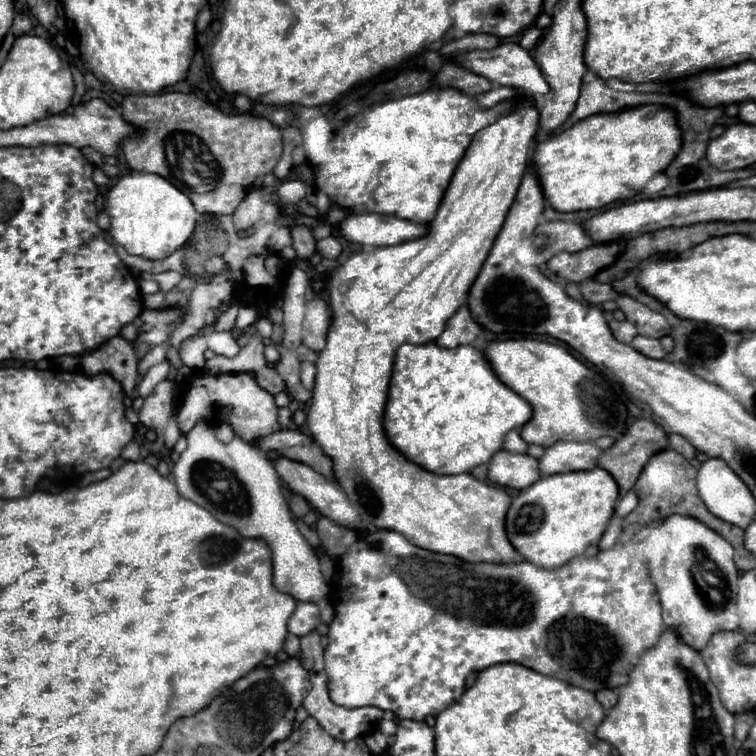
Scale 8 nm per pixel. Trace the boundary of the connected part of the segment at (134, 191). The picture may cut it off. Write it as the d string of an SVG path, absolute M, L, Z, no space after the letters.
M148 172L122 176L108 192L104 210L110 216L110 234L114 242L122 244L128 254L148 260L162 260L182 248L194 234L198 222L198 212L190 198L162 176Z

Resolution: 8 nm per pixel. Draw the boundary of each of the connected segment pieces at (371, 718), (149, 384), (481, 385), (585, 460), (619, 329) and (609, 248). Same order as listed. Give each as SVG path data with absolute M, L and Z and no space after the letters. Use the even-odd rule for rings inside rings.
M316 654L314 658L314 668L310 670L310 684L312 684L312 690L306 694L304 698L304 708L306 712L316 718L320 722L320 726L330 734L334 736L336 740L340 742L350 742L354 738L360 738L364 736L376 722L382 720L382 710L378 708L344 708L344 706L338 706L330 700L328 696L328 678L326 678L326 670L324 670L324 662L322 662L322 654Z
M164 360L164 364L162 364L162 366L166 366L166 370L162 370L158 364L156 364L156 366L152 366L152 368L146 372L146 376L142 378L142 382L138 384L138 388L144 388L144 398L154 390L154 386L156 386L158 382L162 382L162 380L168 376L168 370L170 370L168 360Z
M434 342L430 344L420 344L420 346L414 346L414 344L402 344L396 352L396 360L394 360L394 374L392 374L392 382L390 382L390 394L388 394L388 404L386 404L386 412L384 412L384 432L390 440L390 444L402 454L406 456L406 460L412 460L414 464L420 464L422 468L428 468L428 472L436 472L436 474L460 474L460 472L470 472L472 468L476 466L482 466L482 464L488 464L488 460L498 452L502 450L502 444L504 444L504 436L514 430L514 428L522 428L528 420L532 418L532 406L522 398L518 396L514 390L510 390L506 384L502 384L498 380L498 376L494 374L490 362L486 360L486 356L476 350L474 346L458 346L454 350L448 350L448 348L442 348Z
M556 442L540 458L540 472L560 474L572 470L592 470L598 466L600 448L594 442Z
M608 318L608 322L610 322L610 328L612 328L614 336L616 336L620 342L624 342L624 344L630 344L632 338L638 334L636 328L634 328L634 324L630 324L628 320L624 320L624 322L616 322L614 318Z
M624 242L594 244L582 252L556 254L548 262L548 268L550 268L550 272L558 274L560 278L580 284L580 282L592 278L594 274L598 274L602 268L608 268L622 250L624 250Z

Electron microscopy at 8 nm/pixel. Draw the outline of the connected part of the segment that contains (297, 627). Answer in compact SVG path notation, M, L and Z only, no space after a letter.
M298 602L294 614L290 616L288 632L294 636L306 636L306 634L314 632L318 624L320 624L318 606L312 602Z

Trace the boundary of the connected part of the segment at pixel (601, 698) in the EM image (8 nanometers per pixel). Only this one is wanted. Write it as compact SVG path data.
M600 690L600 692L596 692L596 700L598 700L606 710L610 710L610 708L618 702L618 696L616 696L614 690Z

